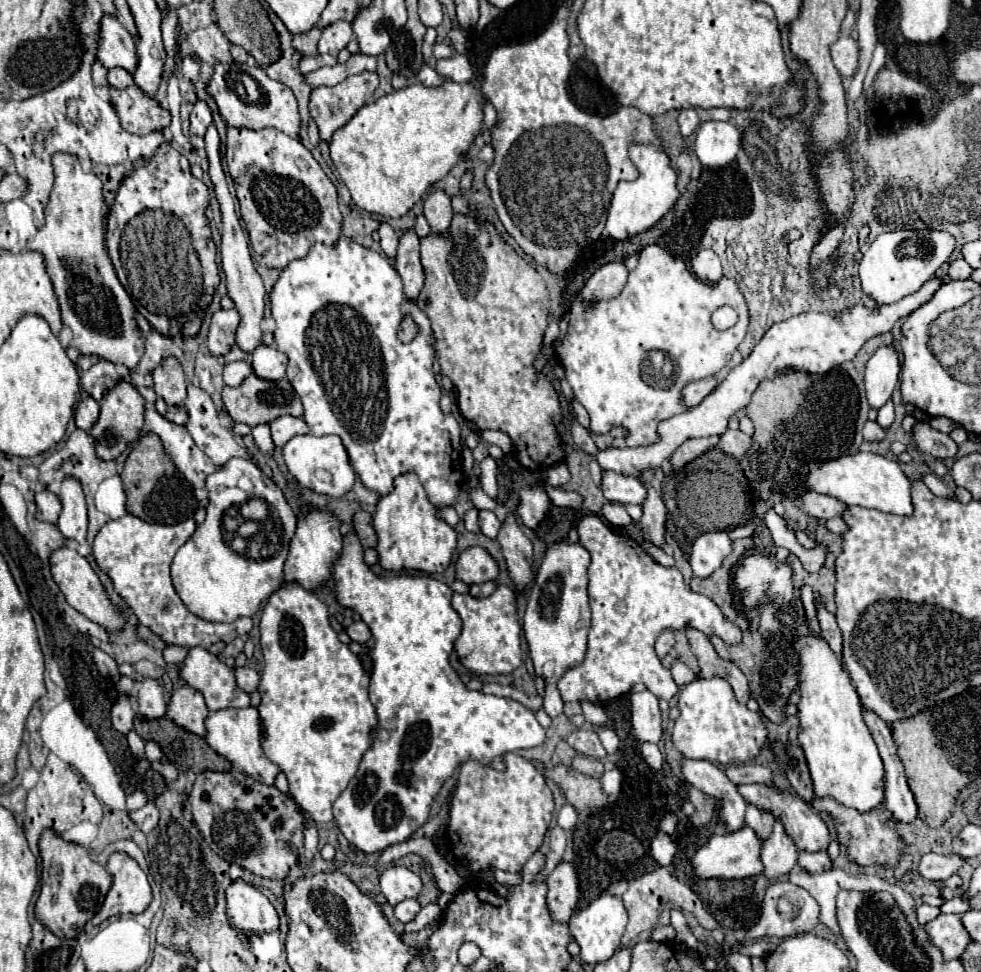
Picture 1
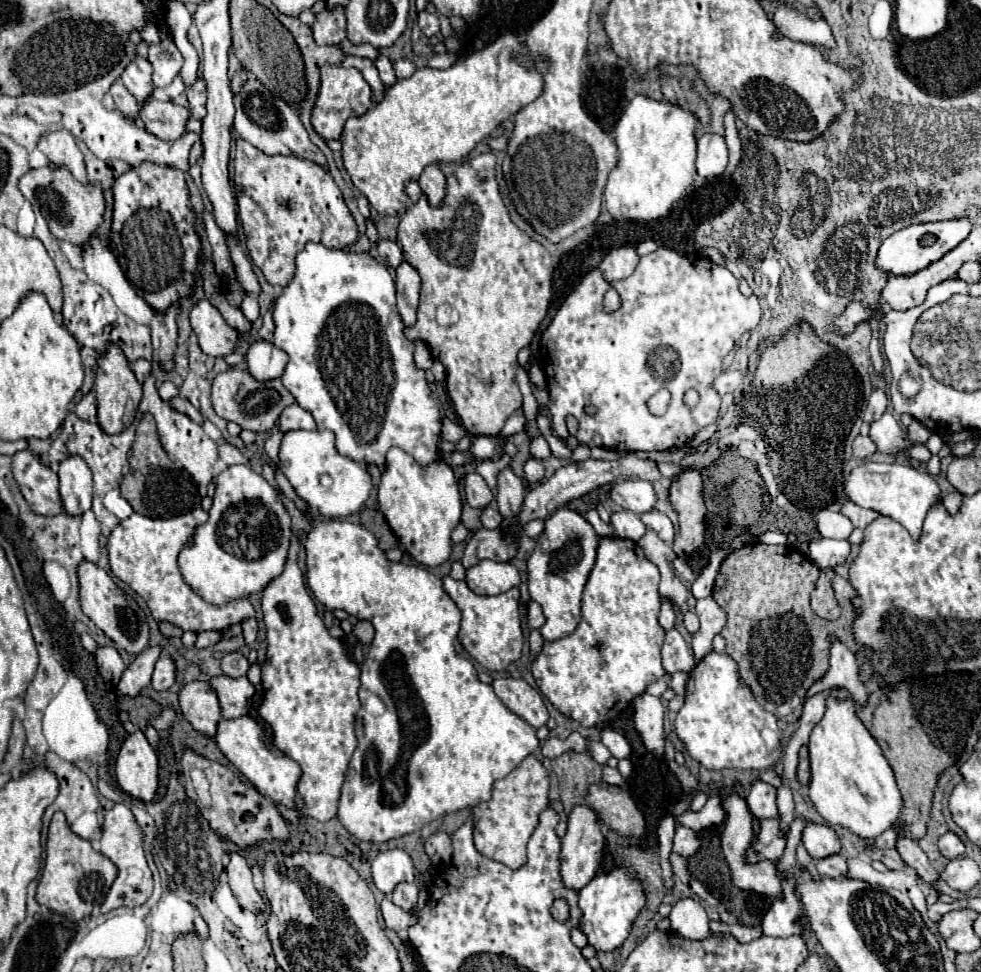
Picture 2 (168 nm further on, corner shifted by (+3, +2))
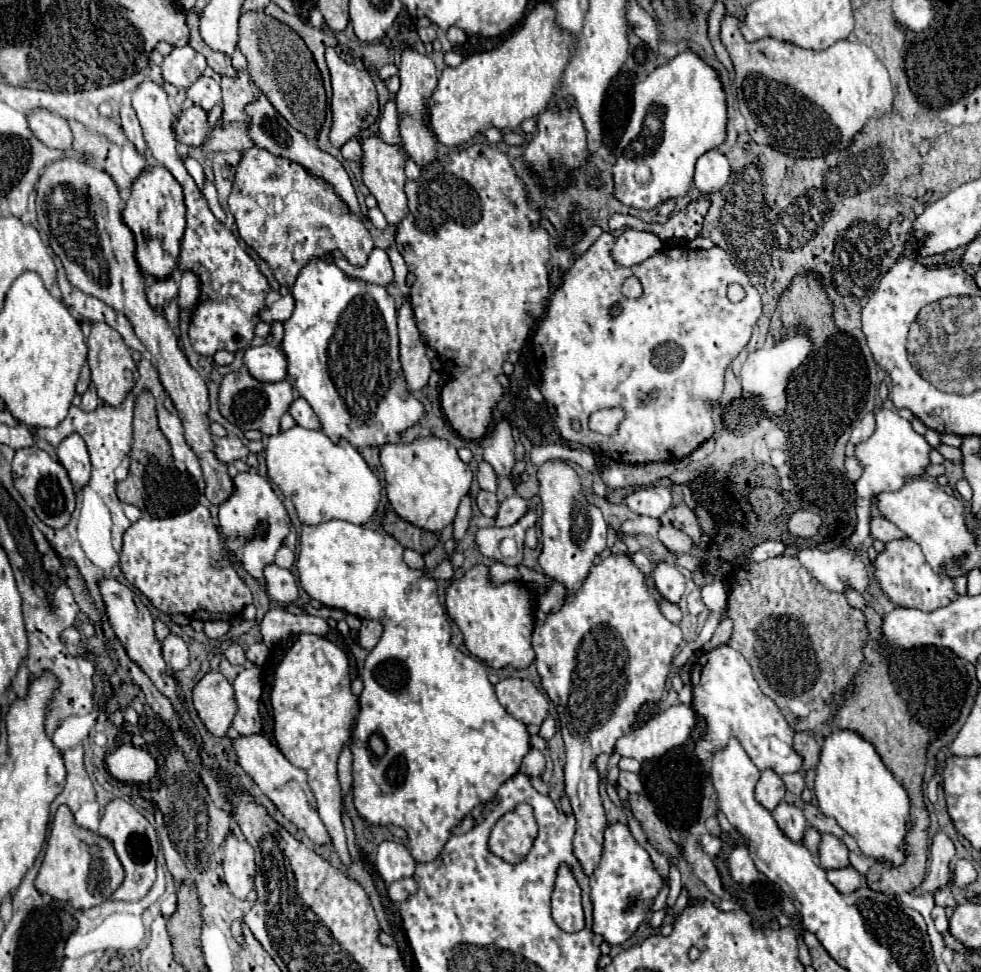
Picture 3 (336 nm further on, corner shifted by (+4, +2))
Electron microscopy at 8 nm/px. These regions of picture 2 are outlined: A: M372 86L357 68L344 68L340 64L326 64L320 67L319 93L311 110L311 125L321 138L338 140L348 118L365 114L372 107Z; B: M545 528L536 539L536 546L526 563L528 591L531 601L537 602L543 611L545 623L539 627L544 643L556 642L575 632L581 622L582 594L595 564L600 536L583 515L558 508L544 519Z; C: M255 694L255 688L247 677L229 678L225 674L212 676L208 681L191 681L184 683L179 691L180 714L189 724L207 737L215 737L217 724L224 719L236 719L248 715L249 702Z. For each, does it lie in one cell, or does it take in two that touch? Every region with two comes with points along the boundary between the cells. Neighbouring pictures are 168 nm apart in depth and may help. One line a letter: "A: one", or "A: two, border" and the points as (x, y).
A: one
B: one
C: two, border (208, 681), (210, 688), (216, 695), (222, 716)

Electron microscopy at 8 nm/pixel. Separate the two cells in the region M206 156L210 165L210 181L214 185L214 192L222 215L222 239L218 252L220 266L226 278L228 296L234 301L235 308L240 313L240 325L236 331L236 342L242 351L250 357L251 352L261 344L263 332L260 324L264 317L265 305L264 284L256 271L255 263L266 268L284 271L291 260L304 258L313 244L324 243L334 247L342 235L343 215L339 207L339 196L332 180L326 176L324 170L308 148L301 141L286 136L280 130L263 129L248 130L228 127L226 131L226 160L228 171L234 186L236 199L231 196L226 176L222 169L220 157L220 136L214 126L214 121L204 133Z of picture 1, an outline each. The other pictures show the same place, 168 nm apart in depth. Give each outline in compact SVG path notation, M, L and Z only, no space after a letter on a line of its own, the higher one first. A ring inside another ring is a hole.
M214 121L208 126L203 138L206 143L205 149L208 165L210 165L210 181L214 185L214 192L222 215L222 247L220 248L220 252L218 252L219 262L226 278L227 295L234 301L235 308L238 309L238 313L241 316L240 325L236 331L236 342L237 346L250 357L251 352L262 341L263 332L260 324L264 317L264 296L266 296L266 292L262 278L260 278L256 271L251 247L249 247L249 239L244 229L244 224L242 224L240 214L238 213L238 202L236 202L236 199L229 192L226 176L222 169L222 162L220 162L220 136L218 135L216 126L214 126Z
M228 127L226 131L228 171L236 186L238 213L249 239L253 261L266 268L284 271L291 260L304 258L313 244L334 247L342 235L343 215L339 196L332 180L301 141L286 136L280 130L248 130Z

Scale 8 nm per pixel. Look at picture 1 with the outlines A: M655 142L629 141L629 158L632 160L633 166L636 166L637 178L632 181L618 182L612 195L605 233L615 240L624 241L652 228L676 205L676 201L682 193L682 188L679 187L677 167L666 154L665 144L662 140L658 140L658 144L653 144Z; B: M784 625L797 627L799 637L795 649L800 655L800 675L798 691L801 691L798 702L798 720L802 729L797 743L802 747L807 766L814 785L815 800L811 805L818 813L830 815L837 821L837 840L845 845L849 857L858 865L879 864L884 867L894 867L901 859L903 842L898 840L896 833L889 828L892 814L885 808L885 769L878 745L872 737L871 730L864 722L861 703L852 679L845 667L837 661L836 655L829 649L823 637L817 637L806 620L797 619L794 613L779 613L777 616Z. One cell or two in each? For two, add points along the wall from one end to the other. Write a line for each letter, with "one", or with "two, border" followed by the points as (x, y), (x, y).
A: one
B: two, border (815, 798), (829, 797), (843, 807), (853, 808), (862, 813), (884, 805)

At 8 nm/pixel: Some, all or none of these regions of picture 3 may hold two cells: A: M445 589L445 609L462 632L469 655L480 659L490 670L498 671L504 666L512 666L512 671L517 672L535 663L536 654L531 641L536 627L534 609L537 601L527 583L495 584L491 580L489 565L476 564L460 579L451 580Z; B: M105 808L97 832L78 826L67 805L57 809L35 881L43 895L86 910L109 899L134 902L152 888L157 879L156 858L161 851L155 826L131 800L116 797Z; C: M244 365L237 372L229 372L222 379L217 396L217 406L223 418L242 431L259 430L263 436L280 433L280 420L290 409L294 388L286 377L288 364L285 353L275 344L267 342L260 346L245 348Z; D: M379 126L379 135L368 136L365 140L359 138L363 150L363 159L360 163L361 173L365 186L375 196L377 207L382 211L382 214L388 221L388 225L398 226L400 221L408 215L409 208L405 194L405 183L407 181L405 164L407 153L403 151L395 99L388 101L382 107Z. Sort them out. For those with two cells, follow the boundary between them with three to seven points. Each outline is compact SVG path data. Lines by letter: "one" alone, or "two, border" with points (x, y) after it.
A: one
B: two, border (96, 833), (109, 839), (124, 870), (123, 880), (111, 894), (111, 898)
C: two, border (243, 367), (252, 376), (261, 381), (273, 382), (285, 379)
D: two, border (379, 134), (383, 141), (402, 149)

